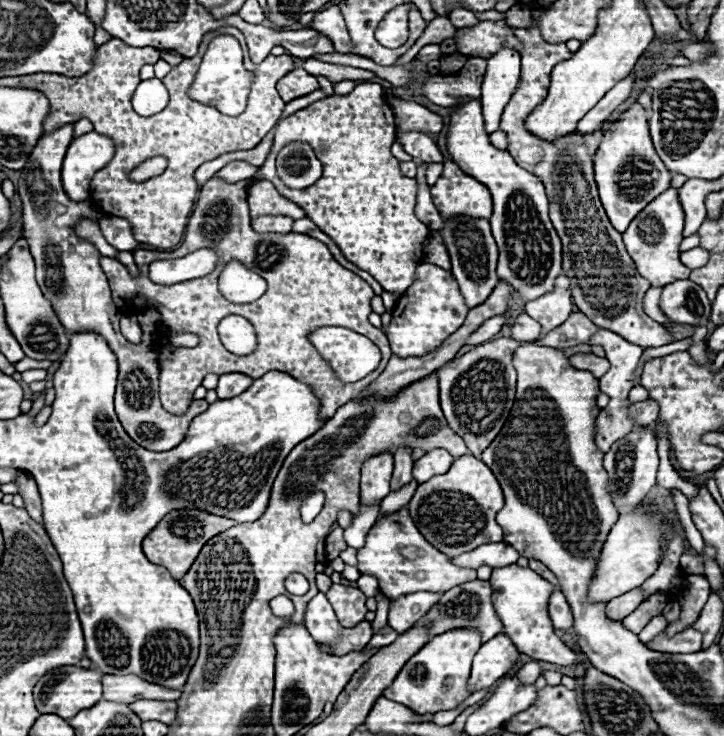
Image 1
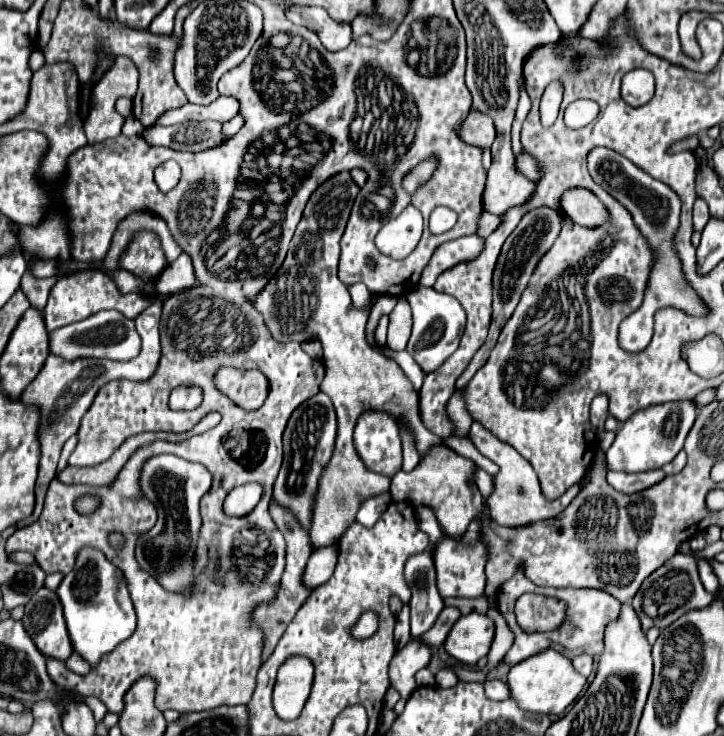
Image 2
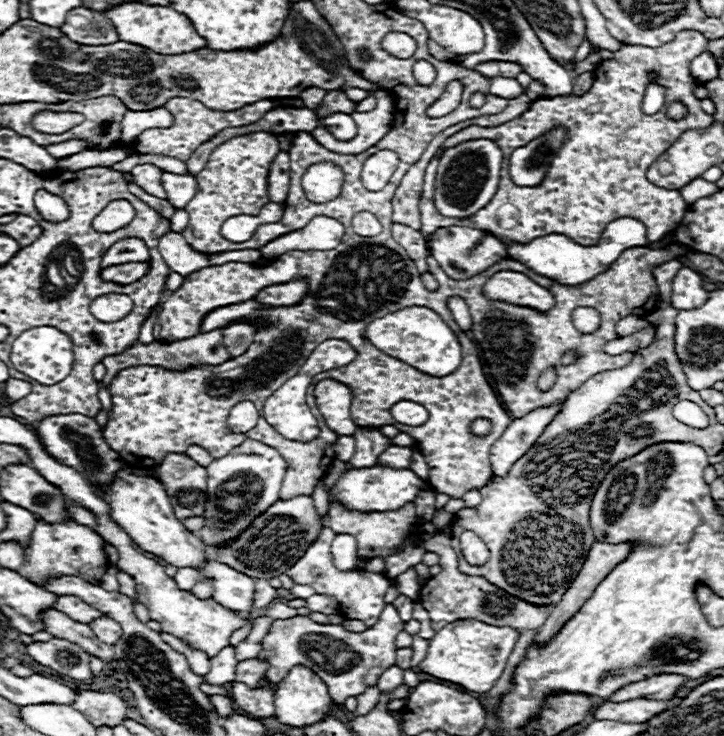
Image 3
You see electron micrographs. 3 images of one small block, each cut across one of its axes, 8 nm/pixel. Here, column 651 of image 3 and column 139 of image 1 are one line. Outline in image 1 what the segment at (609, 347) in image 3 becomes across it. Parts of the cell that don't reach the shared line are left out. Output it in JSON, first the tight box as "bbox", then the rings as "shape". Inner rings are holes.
{"bbox":[120,316,142,344],"shape":[[[122,316],[120,320],[120,328],[122,328],[122,334],[126,340],[130,340],[132,344],[140,342],[142,340],[142,330],[140,330],[140,324],[136,320],[136,316]]]}

